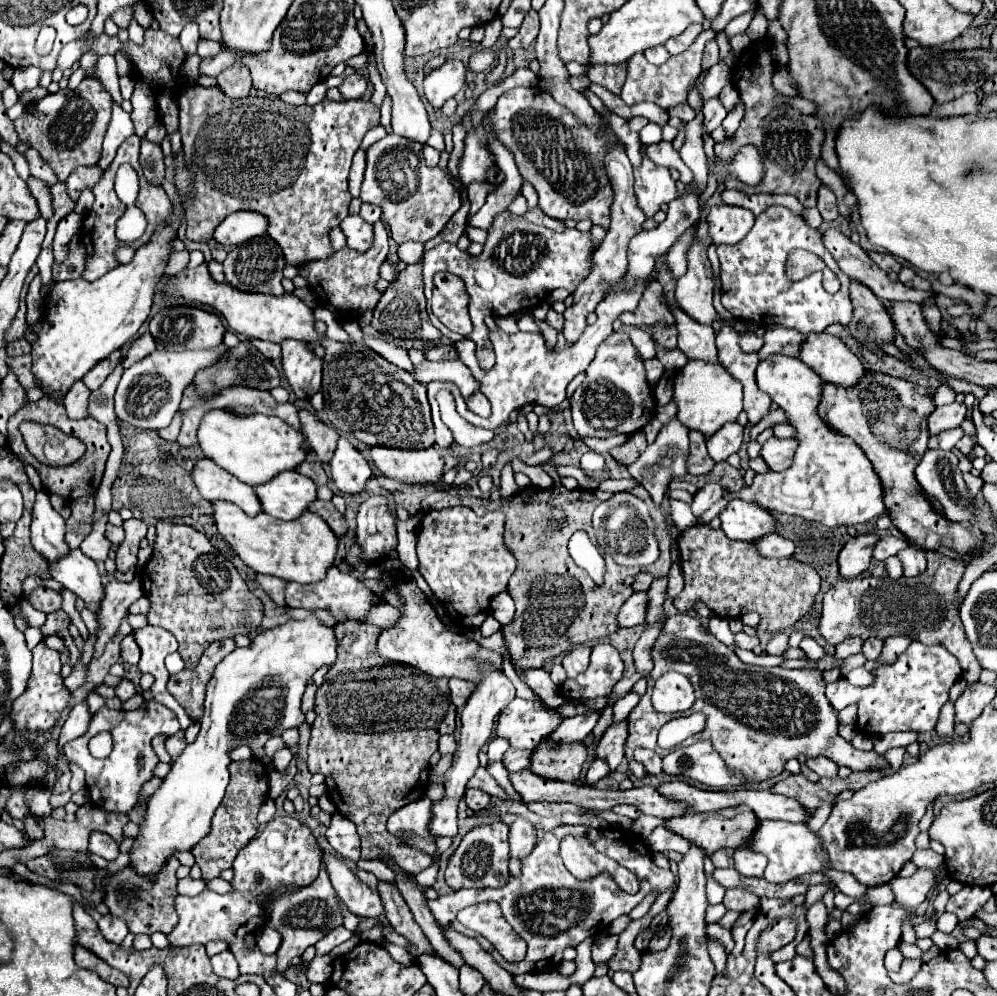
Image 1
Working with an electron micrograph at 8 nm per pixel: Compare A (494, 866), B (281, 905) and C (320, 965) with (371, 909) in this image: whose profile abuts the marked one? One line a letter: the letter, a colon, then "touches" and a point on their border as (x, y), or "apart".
A: apart
B: touches (329, 879)
C: apart

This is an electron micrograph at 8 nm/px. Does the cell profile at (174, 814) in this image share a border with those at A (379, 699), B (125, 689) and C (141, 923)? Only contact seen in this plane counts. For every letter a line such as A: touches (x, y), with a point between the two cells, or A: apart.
A: touches (335, 647)
B: apart
C: touches (154, 874)

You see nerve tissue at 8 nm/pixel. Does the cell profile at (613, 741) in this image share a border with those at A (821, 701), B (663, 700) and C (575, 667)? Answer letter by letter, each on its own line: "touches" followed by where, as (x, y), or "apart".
A: touches (626, 740)
B: apart
C: apart

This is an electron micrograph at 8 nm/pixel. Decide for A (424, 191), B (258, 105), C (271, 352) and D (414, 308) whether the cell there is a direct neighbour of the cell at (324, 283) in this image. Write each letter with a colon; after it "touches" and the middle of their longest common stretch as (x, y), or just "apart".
A: touches (386, 226)
B: touches (315, 259)
C: apart
D: touches (378, 300)

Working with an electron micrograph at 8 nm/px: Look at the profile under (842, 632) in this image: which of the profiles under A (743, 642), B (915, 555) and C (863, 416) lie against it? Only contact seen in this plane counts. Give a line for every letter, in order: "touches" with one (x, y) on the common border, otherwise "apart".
A: apart
B: touches (923, 571)
C: touches (947, 555)

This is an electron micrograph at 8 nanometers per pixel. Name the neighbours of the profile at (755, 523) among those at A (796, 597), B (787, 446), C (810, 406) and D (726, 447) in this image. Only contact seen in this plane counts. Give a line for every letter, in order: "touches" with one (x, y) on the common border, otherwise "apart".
A: touches (733, 539)
B: apart
C: touches (746, 501)
D: apart

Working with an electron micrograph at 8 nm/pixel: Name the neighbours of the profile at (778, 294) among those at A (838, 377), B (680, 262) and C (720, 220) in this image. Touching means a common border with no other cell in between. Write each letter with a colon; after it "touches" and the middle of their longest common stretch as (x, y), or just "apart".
A: touches (814, 331)
B: apart
C: touches (742, 238)

